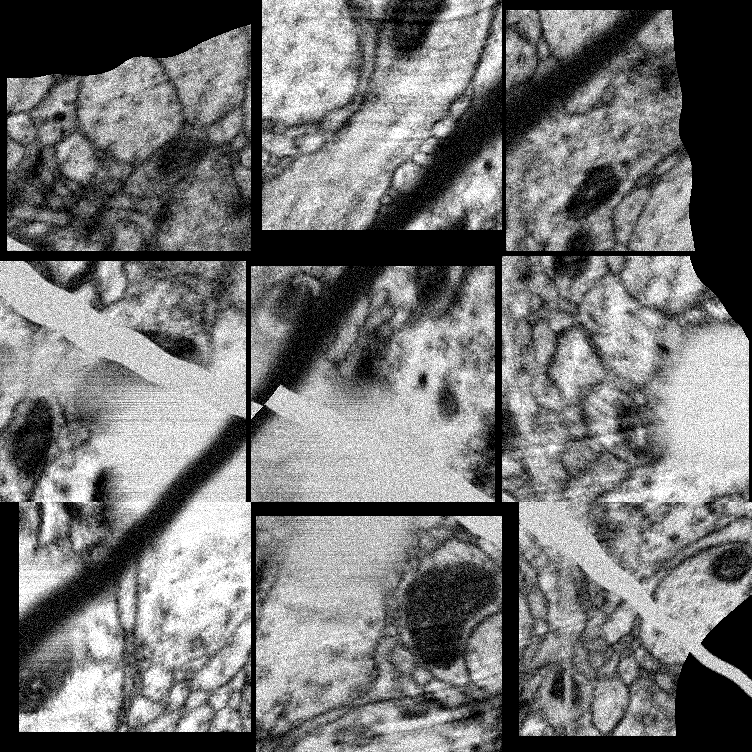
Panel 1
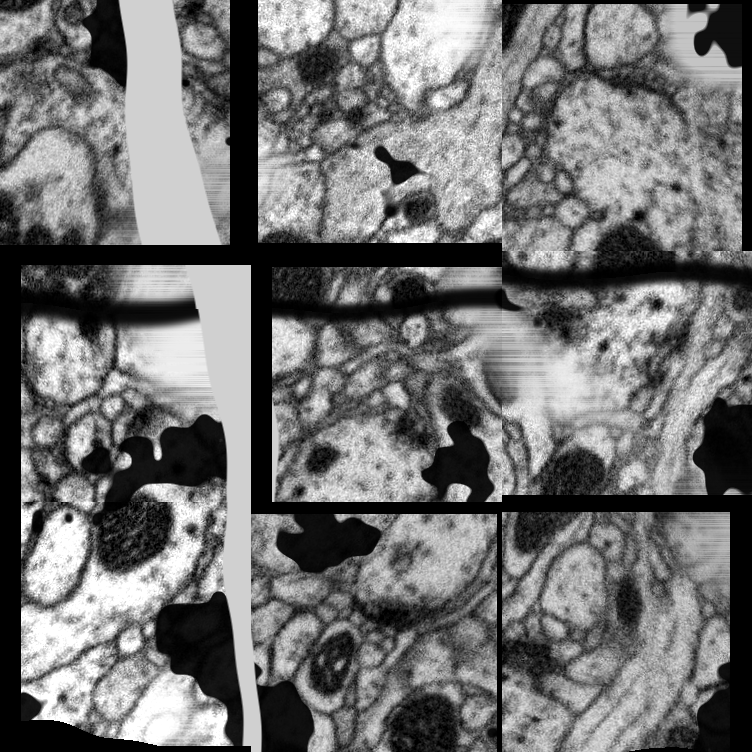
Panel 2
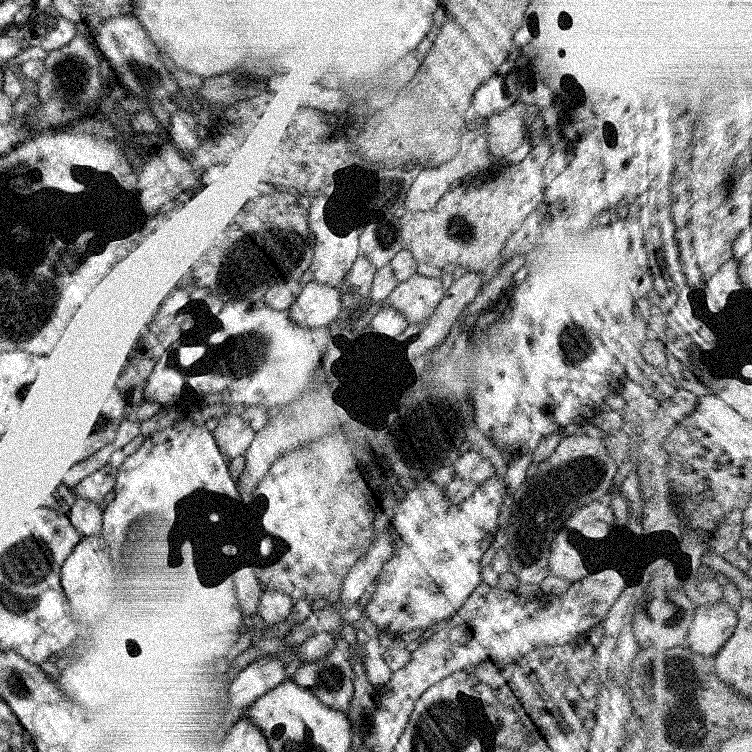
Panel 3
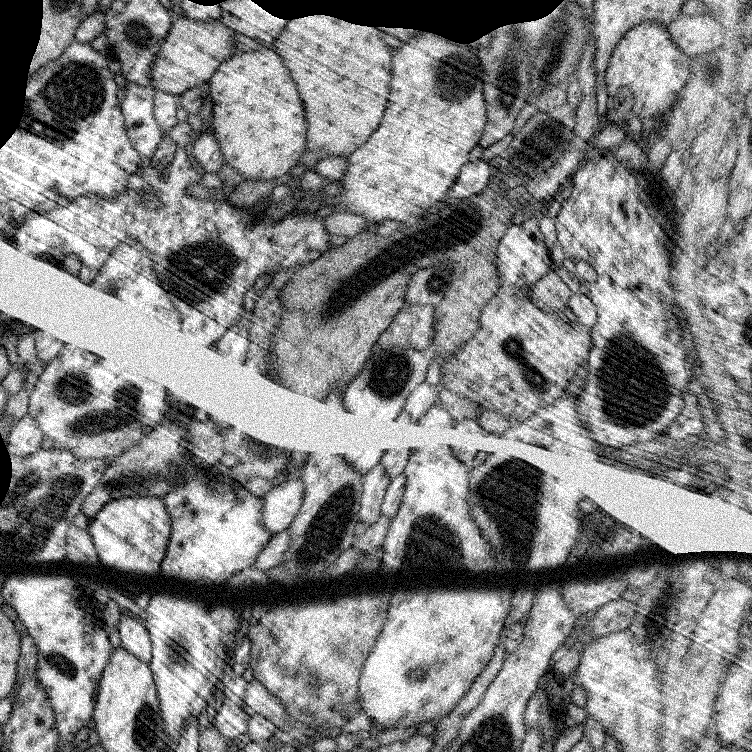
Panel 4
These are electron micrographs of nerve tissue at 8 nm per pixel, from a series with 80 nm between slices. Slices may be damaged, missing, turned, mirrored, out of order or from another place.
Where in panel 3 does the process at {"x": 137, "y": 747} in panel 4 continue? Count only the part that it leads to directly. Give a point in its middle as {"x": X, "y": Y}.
{"x": 87, "y": 577}

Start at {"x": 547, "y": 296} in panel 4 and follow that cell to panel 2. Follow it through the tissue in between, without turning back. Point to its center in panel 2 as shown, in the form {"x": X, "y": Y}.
{"x": 528, "y": 193}

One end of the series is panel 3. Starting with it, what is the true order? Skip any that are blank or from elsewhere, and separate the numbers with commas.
3, 1, 2, 4

